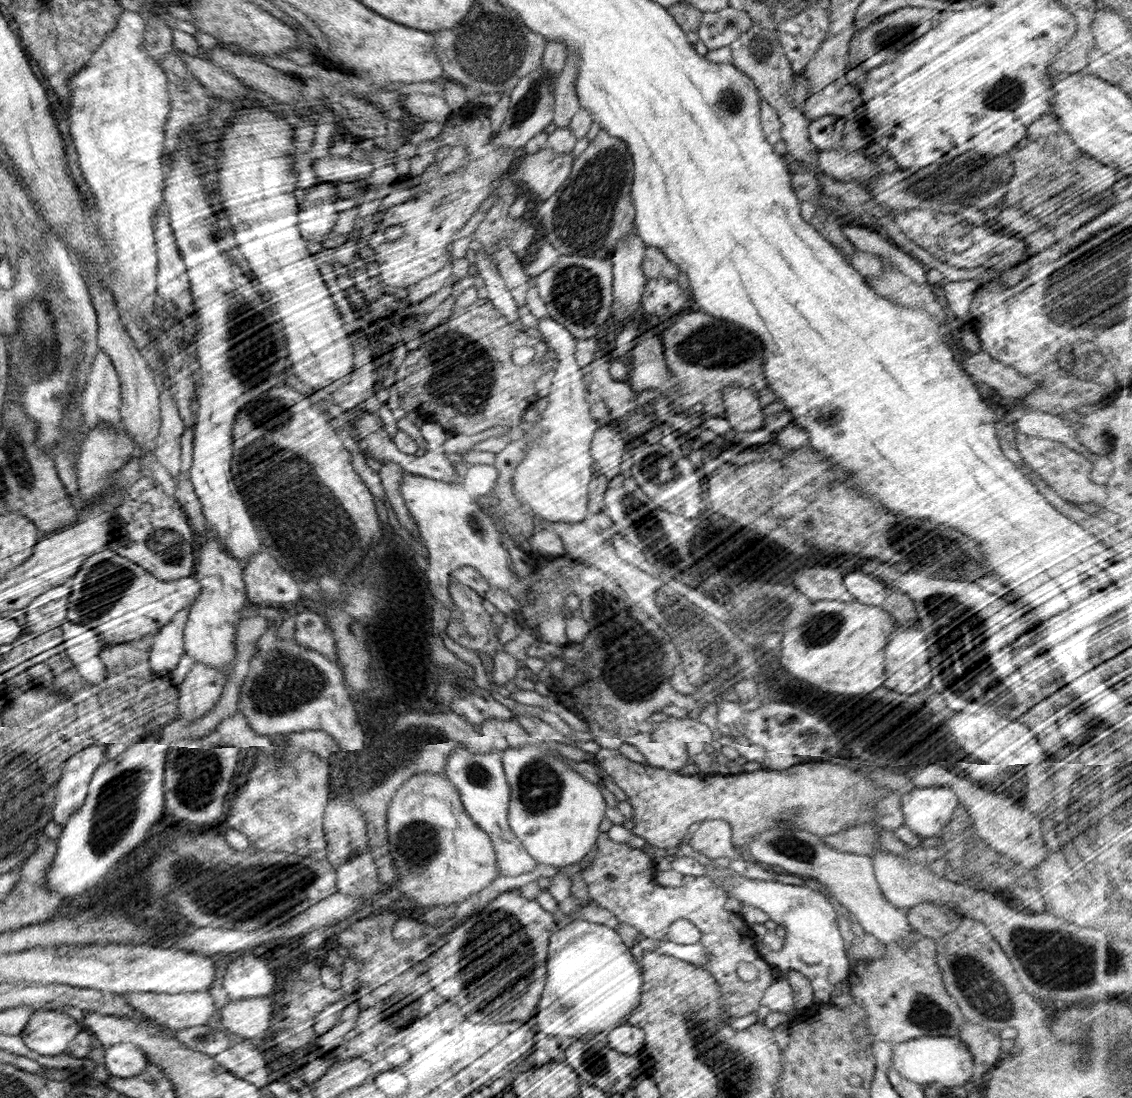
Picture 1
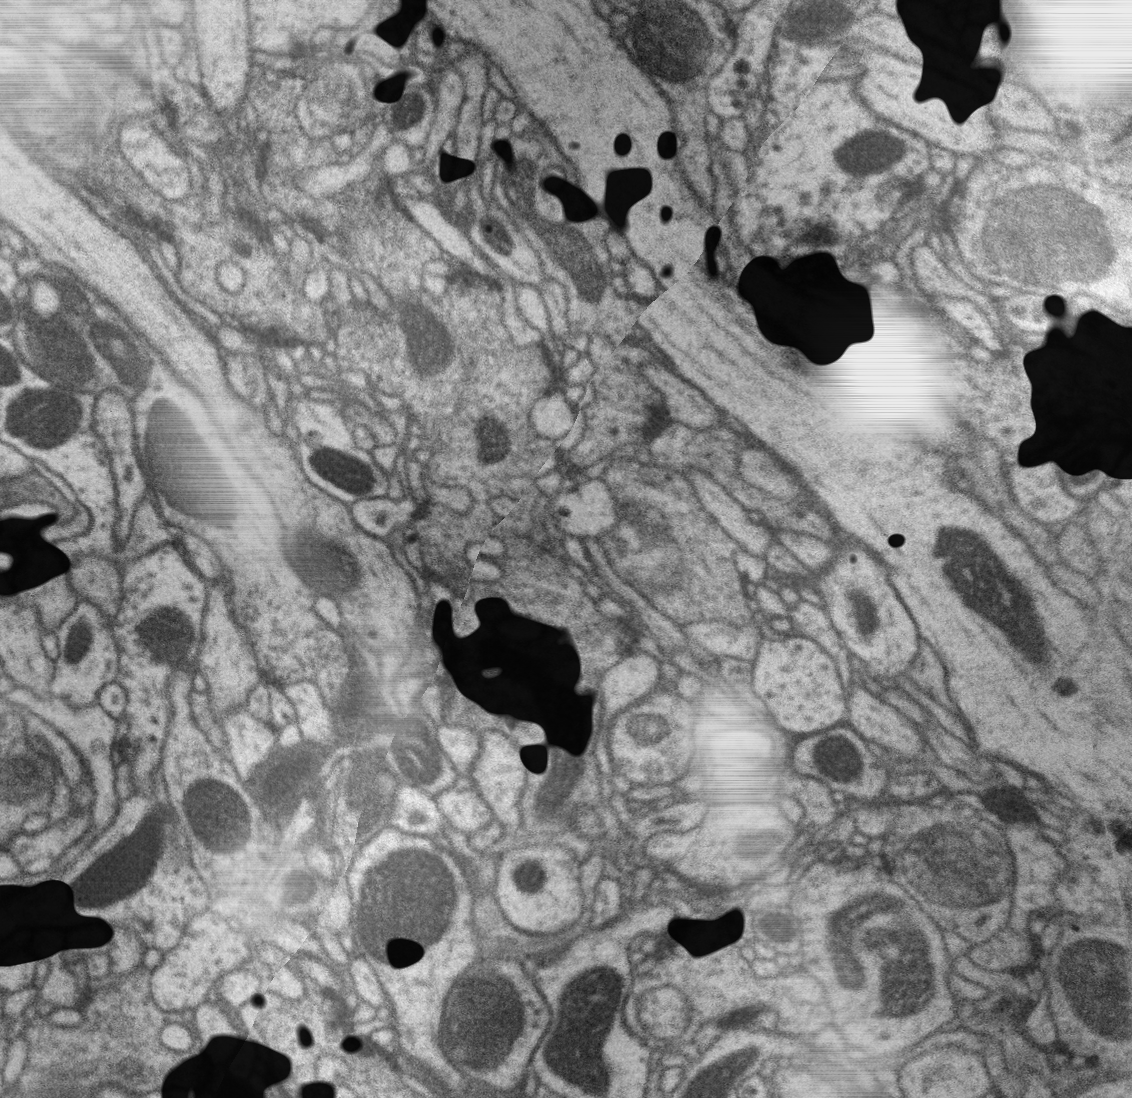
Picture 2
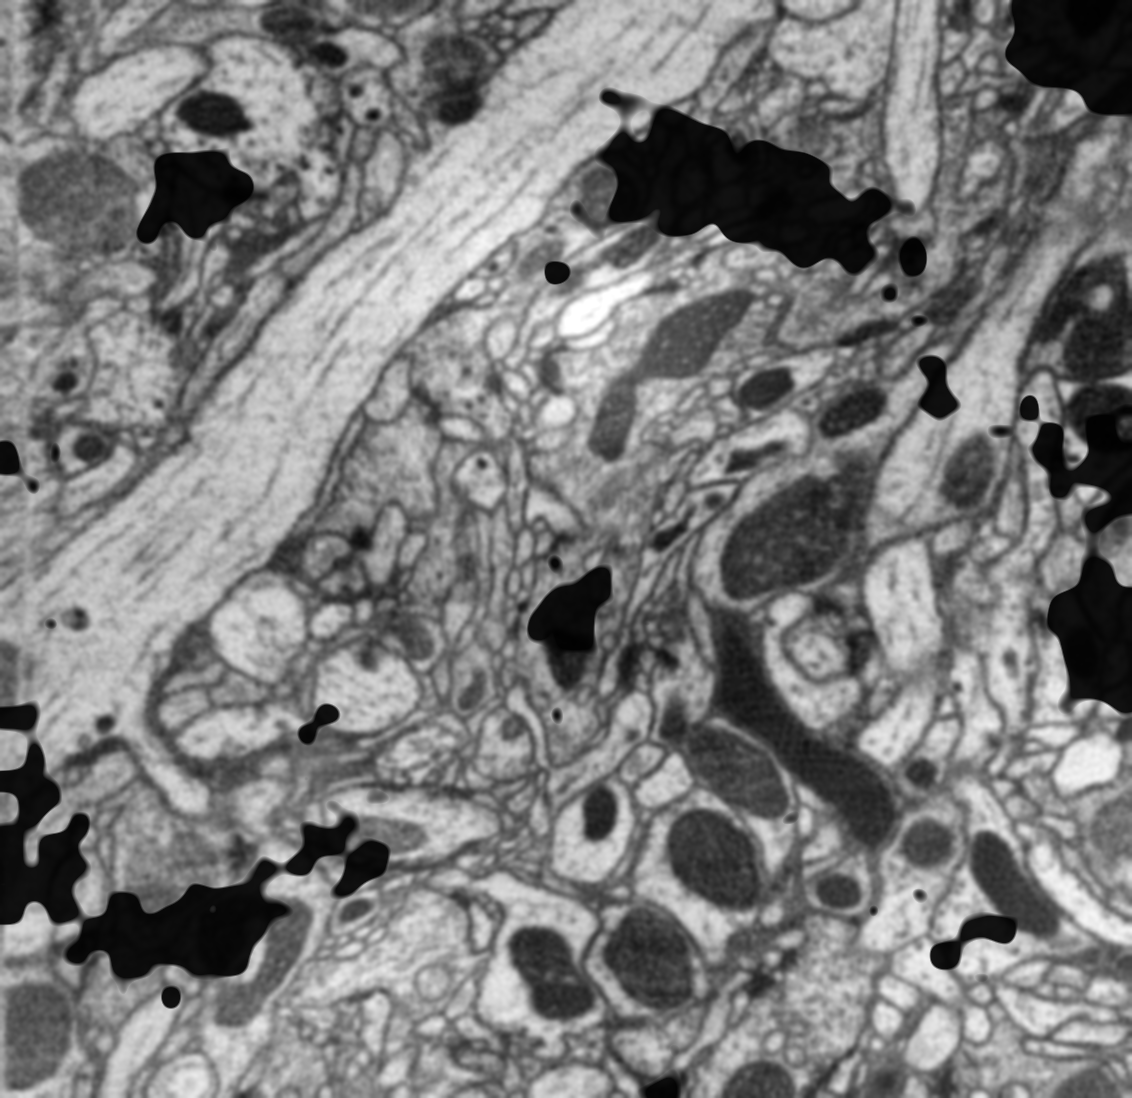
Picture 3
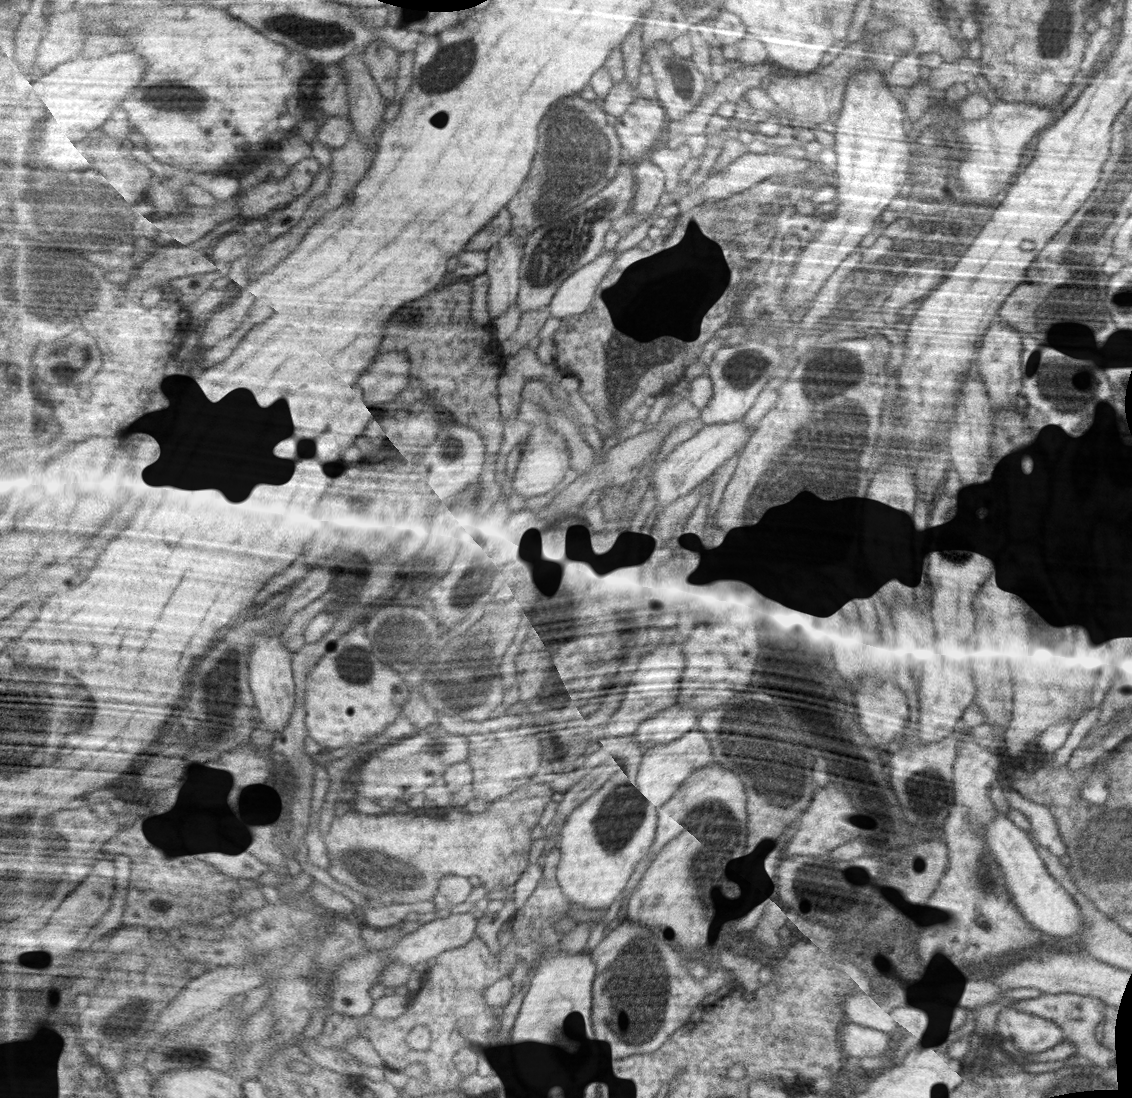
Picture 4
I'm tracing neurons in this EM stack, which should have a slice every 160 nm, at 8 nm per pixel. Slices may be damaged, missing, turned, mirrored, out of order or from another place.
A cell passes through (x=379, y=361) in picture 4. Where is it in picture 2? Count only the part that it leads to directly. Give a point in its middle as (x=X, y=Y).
(x=683, y=404)

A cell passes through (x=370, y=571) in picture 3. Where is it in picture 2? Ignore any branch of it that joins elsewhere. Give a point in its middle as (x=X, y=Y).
(x=728, y=515)

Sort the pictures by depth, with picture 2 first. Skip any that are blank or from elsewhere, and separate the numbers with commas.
2, 3, 4, 1

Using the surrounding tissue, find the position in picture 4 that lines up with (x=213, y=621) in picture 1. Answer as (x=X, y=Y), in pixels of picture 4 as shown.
(x=925, y=633)

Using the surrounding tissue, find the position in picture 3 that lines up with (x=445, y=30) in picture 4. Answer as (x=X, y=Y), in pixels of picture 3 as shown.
(x=454, y=64)

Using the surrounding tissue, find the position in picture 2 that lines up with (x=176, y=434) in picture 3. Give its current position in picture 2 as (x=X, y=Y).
(x=986, y=462)

